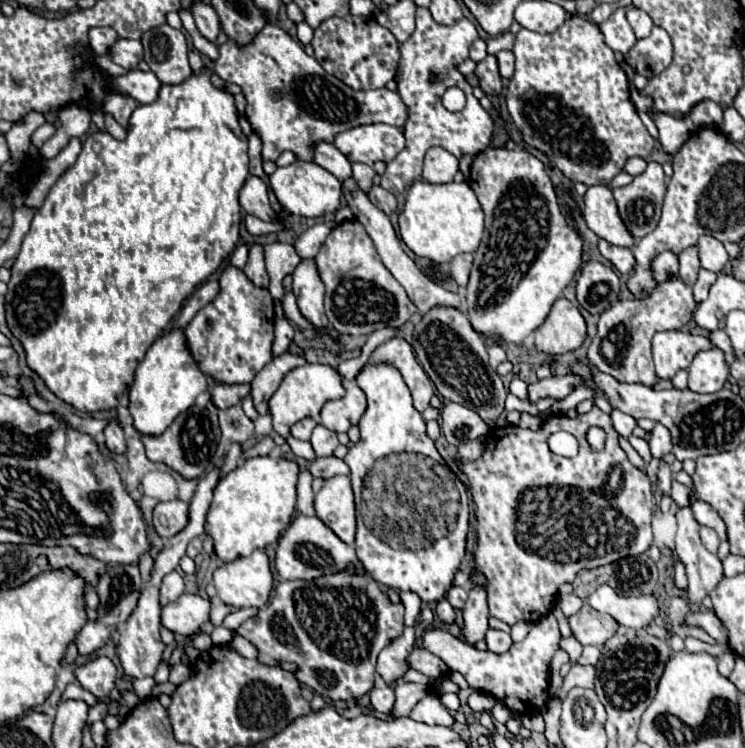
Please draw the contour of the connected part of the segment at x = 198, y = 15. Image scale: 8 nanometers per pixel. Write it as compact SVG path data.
M193 1L191 13L195 17L195 23L197 23L199 33L205 39L215 41L217 35L219 35L219 19L217 19L217 13L213 11L213 7L207 5L207 3L203 3L203 1Z

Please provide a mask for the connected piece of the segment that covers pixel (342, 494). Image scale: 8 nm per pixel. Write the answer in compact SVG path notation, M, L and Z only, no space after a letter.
M337 475L325 481L315 495L317 517L347 545L355 543L355 503L349 477Z

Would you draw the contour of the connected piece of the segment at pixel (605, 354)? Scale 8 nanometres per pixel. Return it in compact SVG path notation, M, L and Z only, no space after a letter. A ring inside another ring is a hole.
M673 277L661 283L651 295L643 299L625 299L617 301L613 307L601 313L599 333L593 339L587 357L597 365L601 373L609 373L617 381L625 383L657 383L657 375L651 359L651 339L653 333L665 329L681 329L693 317L697 303L693 299L691 287L687 287L679 277Z

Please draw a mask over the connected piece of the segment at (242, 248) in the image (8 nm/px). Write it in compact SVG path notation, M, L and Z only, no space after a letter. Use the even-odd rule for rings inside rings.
M239 245L239 247L235 247L235 251L231 253L231 257L229 257L229 263L231 265L235 265L235 267L239 267L239 269L243 269L243 265L245 265L245 261L247 261L247 245Z

